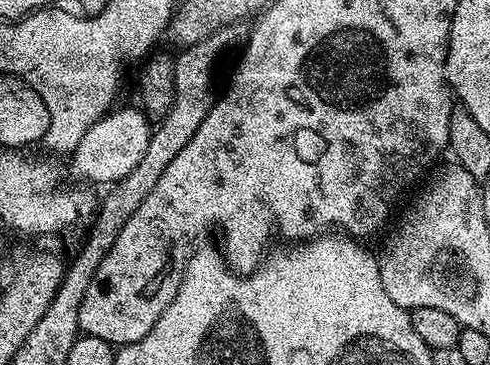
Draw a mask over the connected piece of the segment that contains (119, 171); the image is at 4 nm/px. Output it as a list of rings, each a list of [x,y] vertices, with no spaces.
[[[141,108],[118,109],[102,117],[88,131],[84,131],[84,139],[75,147],[72,160],[74,169],[91,186],[102,184],[102,187],[109,187],[114,182],[124,179],[140,159],[144,159],[144,151],[148,151],[148,143],[152,132],[152,122]]]

